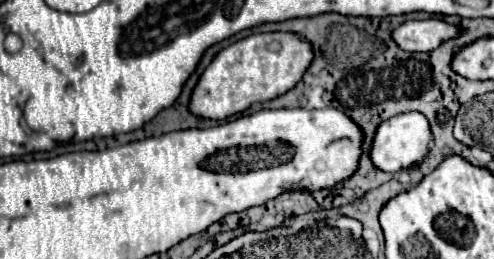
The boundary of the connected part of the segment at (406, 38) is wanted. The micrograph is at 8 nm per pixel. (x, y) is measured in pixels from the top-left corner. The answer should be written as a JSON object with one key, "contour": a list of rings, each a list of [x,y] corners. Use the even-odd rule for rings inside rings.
{"contour":[[[426,19],[426,21],[406,21],[392,33],[394,41],[404,51],[434,51],[444,41],[458,37],[462,29],[458,25],[450,25],[440,19]]]}

